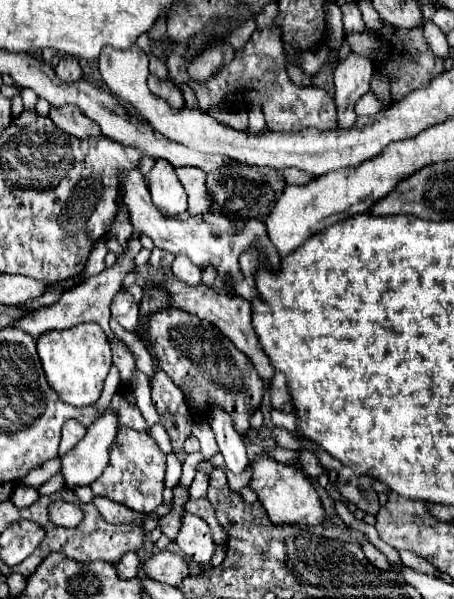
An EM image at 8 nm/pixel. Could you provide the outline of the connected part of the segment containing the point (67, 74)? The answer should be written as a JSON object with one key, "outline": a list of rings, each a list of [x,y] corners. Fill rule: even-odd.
{"outline":[[[61,58],[59,64],[55,66],[55,72],[57,76],[63,80],[63,82],[75,82],[83,76],[81,72],[81,66],[79,66],[79,60],[77,58]]]}

